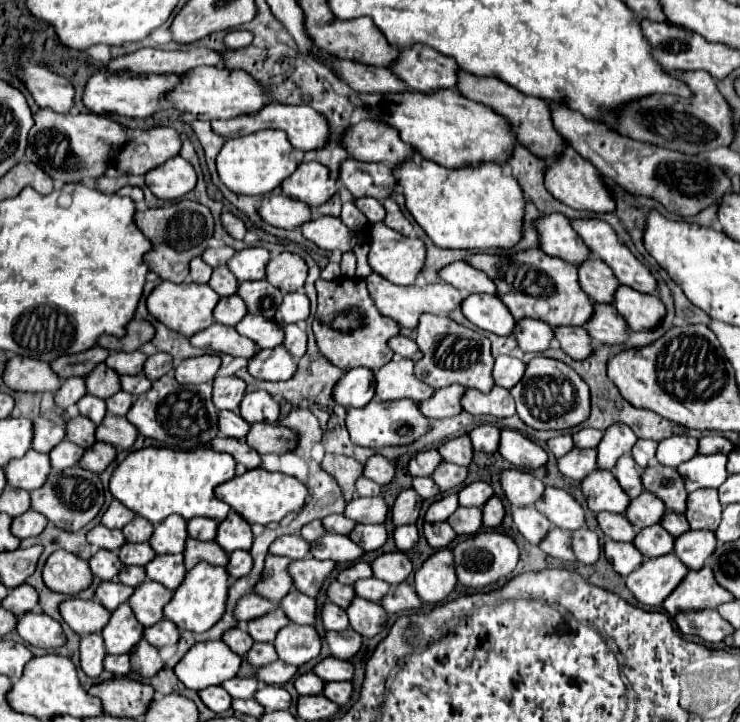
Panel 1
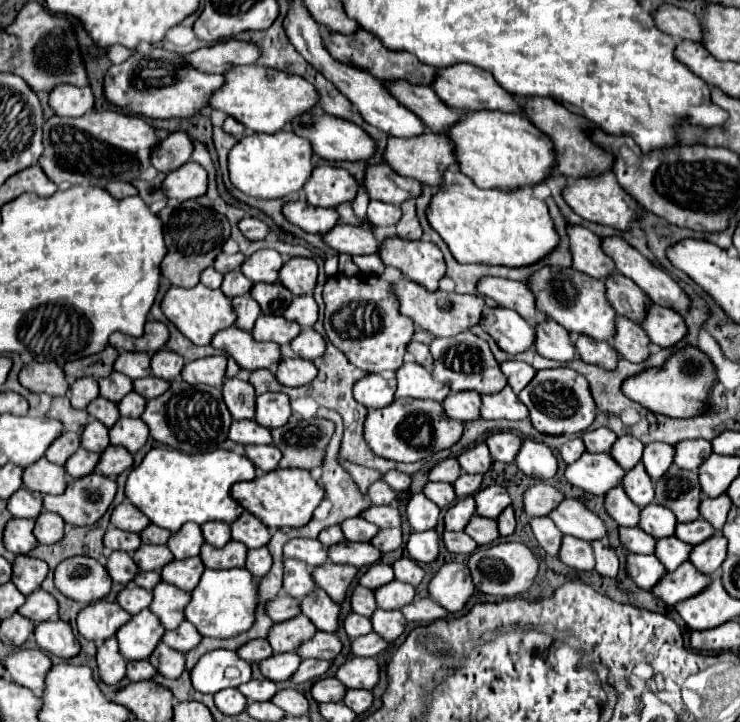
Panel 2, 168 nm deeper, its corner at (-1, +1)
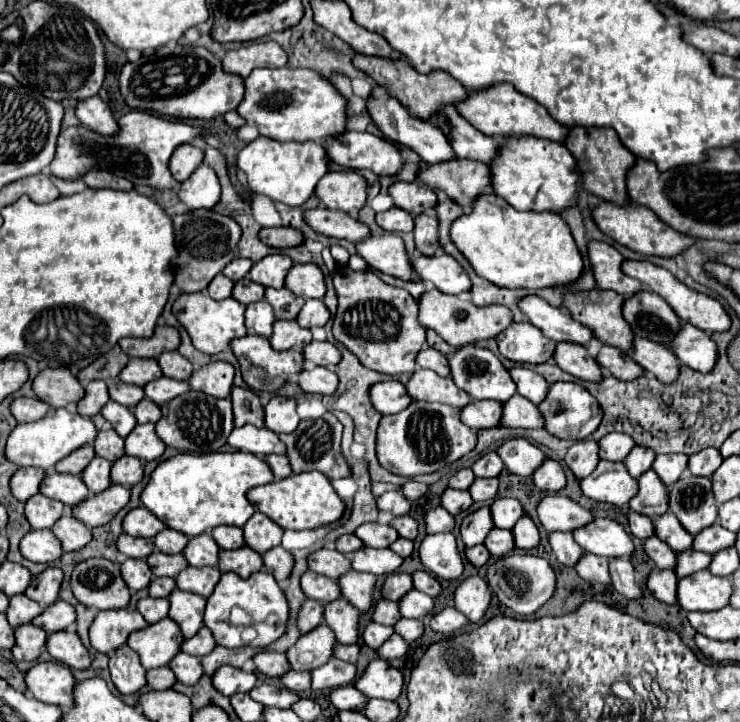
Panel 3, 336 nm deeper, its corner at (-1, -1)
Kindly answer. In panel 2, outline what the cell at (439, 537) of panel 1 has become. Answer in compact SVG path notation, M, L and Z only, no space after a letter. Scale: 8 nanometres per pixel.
M444 532L442 534L442 542L446 546L448 552L454 552L454 554L472 554L476 550L476 542L464 534L464 532Z

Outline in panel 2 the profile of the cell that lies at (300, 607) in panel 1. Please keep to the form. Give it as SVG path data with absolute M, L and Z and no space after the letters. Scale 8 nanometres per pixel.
M314 588L306 598L300 600L300 612L306 614L318 630L334 632L338 628L338 604L328 598L320 588Z

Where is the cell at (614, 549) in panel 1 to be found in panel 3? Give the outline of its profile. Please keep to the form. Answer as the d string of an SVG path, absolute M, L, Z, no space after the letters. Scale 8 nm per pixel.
M656 568L648 578L648 590L654 594L654 598L658 598L660 602L666 602L666 604L678 604L676 586L678 586L678 578L670 570Z

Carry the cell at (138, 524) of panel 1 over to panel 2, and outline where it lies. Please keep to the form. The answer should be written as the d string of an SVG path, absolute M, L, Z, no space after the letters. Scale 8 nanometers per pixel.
M150 524L150 526L146 526L146 530L140 532L140 538L142 538L142 544L166 544L170 534L172 534L170 530Z

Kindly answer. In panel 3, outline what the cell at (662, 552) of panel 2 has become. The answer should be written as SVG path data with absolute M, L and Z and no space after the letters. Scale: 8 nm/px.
M688 550L688 552L682 552L678 554L678 566L676 566L676 576L678 578L684 578L684 576L690 576L694 572L700 572L700 570L706 570L712 562L712 556L706 554L706 552L698 552L698 550Z

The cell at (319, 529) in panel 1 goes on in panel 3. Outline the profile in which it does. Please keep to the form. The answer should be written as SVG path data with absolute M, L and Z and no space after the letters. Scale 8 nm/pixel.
M350 534L350 536L340 536L338 540L336 540L336 550L340 550L340 552L344 552L344 554L352 554L352 552L356 552L360 546L364 546L362 544L362 540L358 540L354 534Z

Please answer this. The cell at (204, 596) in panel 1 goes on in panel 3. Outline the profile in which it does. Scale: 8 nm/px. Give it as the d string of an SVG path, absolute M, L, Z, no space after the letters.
M226 572L226 574L222 574L216 590L208 598L206 614L204 614L204 624L206 624L206 628L212 630L216 642L220 646L226 646L226 648L244 646L242 630L246 626L230 622L232 608L236 608L236 606L242 608L250 616L250 626L256 628L256 632L258 632L256 640L252 640L252 644L256 648L266 648L266 646L270 646L272 642L276 642L278 638L282 638L286 634L286 624L288 624L288 618L290 618L290 608L286 604L284 590L278 586L274 576L270 576L270 572L256 572L250 578L240 578L236 572Z

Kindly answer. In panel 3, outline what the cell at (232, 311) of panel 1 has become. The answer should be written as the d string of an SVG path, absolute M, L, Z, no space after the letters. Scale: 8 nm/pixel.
M266 300L248 304L246 308L246 326L250 334L258 334L258 336L270 336L272 326L274 326L274 310Z

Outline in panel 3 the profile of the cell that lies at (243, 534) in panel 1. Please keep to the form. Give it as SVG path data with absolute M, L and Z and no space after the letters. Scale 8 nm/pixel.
M258 510L244 526L246 544L250 548L254 548L258 554L264 554L270 548L276 548L282 540L282 534L284 534L284 530L278 524L274 524L266 514L262 514Z

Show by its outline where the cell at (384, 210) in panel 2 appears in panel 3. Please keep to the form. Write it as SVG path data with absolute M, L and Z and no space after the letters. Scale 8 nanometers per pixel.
M392 208L388 212L376 214L376 222L386 232L412 232L414 230L414 218L402 208Z

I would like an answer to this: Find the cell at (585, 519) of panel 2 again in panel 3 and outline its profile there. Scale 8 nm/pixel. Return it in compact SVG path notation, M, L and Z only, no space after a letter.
M596 518L588 526L572 532L572 536L586 552L596 556L630 558L634 554L632 536L612 518Z

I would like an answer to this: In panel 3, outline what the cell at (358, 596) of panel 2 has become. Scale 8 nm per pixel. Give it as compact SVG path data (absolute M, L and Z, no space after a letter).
M378 600L372 608L372 620L384 626L394 626L398 620L402 618L402 614L398 614L398 604L392 600Z

